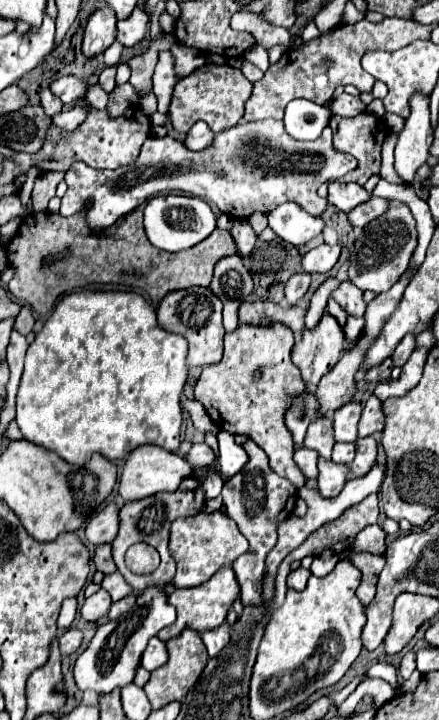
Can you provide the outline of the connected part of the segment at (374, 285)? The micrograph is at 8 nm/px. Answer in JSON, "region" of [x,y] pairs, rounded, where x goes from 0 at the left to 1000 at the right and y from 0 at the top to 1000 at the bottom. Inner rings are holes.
{"region":[[[907,279],[888,282],[893,288],[866,299],[866,304],[852,304],[838,315],[829,315],[829,321],[811,329],[793,388],[815,401],[843,401],[852,407],[888,401],[893,393],[902,393],[902,388],[920,379],[920,371],[929,371],[929,363],[948,346],[948,307],[934,290]]]}

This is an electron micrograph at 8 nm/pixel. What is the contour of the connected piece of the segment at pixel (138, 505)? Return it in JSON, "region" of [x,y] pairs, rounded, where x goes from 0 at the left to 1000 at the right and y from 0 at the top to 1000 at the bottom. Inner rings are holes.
{"region":[[[424,663],[419,671],[410,674],[410,679],[401,679],[401,682],[387,682],[387,685],[369,682],[369,685],[355,685],[346,690],[328,690],[328,693],[301,696],[301,699],[282,699],[282,704],[273,707],[273,738],[269,738],[269,746],[255,751],[255,771],[260,771],[260,782],[264,782],[269,793],[305,815],[305,824],[319,824],[333,813],[346,813],[346,810],[364,810],[364,813],[392,810],[396,796],[401,796],[401,782],[396,782],[392,771],[383,765],[383,740],[387,740],[387,729],[392,729],[396,721],[446,715],[465,707],[469,696],[451,693],[446,676],[451,676],[451,668],[442,663]],[[319,751],[355,760],[355,765],[369,774],[364,788],[342,799],[301,799],[301,793],[287,790],[287,785],[282,785],[287,763],[305,754],[319,754]]]}

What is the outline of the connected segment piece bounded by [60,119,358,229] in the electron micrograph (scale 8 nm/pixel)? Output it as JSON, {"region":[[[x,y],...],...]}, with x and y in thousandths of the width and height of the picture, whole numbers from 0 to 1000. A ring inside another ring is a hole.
{"region":[[[638,165],[542,171],[528,179],[501,182],[492,190],[492,199],[465,210],[433,210],[415,196],[405,196],[387,188],[342,190],[323,201],[323,210],[319,210],[319,218],[310,221],[310,226],[301,226],[292,232],[246,238],[246,235],[210,235],[196,226],[169,226],[150,238],[150,246],[146,246],[155,254],[155,265],[141,274],[137,299],[159,301],[159,299],[178,299],[187,293],[205,318],[210,315],[237,318],[237,315],[251,315],[269,301],[328,285],[337,276],[369,271],[369,268],[387,268],[387,265],[419,265],[428,271],[456,274],[456,276],[492,285],[497,293],[519,296],[524,301],[538,301],[538,304],[569,301],[583,293],[615,296],[647,279],[674,279],[674,282],[692,285],[692,290],[706,299],[733,299],[747,288],[747,279],[724,274],[724,268],[720,268],[724,260],[743,251],[761,251],[770,246],[788,243],[811,229],[815,226],[802,215],[765,210],[761,199],[756,199],[756,179],[752,176],[743,176],[733,182],[729,193],[720,193],[720,196],[674,196],[651,185],[647,171]]]}

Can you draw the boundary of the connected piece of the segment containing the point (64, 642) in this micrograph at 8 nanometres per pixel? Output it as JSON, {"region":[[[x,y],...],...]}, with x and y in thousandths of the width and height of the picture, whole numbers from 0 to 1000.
{"region":[[[155,874],[132,888],[132,899],[137,899],[141,910],[169,907],[182,899],[182,893],[187,893],[187,879],[178,874]]]}

